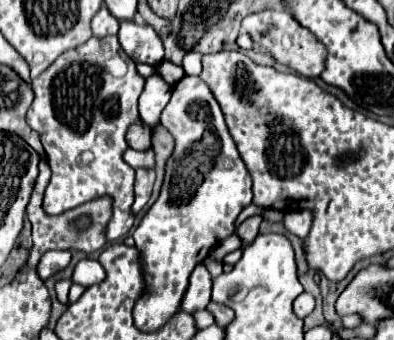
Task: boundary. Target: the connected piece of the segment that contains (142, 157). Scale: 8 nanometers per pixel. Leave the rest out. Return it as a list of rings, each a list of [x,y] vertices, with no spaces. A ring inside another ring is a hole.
[[[129,148],[129,152],[123,156],[123,160],[127,160],[133,168],[155,168],[155,152],[153,148],[149,150],[133,150]]]

